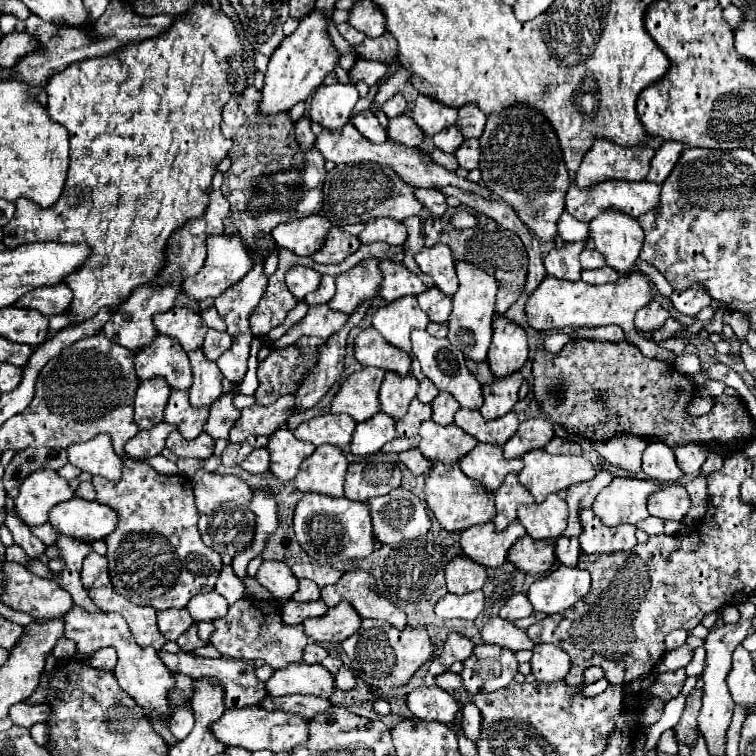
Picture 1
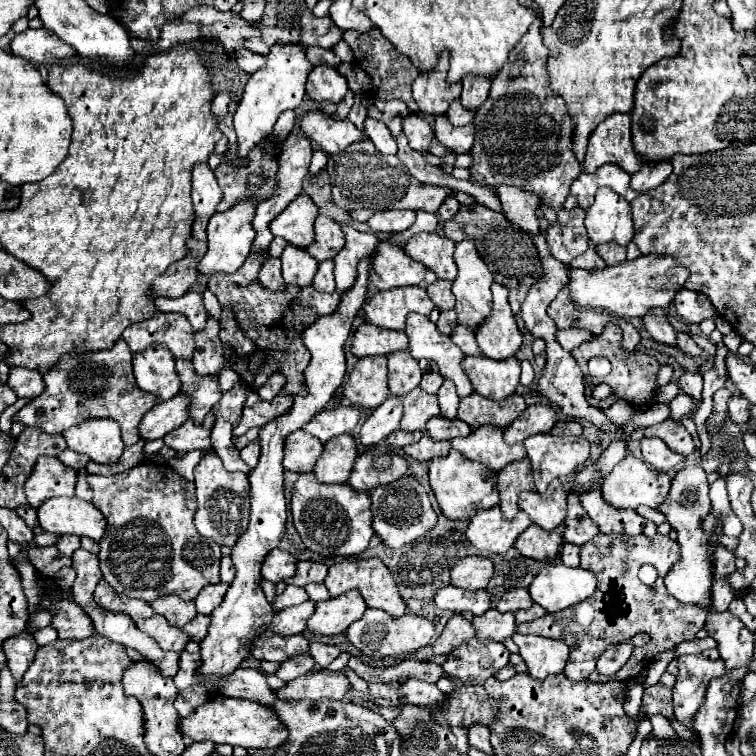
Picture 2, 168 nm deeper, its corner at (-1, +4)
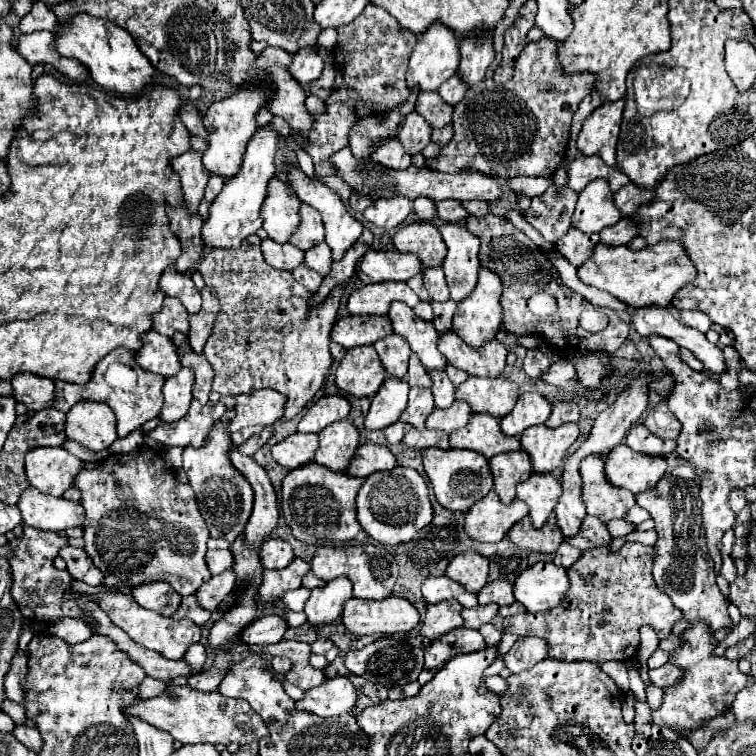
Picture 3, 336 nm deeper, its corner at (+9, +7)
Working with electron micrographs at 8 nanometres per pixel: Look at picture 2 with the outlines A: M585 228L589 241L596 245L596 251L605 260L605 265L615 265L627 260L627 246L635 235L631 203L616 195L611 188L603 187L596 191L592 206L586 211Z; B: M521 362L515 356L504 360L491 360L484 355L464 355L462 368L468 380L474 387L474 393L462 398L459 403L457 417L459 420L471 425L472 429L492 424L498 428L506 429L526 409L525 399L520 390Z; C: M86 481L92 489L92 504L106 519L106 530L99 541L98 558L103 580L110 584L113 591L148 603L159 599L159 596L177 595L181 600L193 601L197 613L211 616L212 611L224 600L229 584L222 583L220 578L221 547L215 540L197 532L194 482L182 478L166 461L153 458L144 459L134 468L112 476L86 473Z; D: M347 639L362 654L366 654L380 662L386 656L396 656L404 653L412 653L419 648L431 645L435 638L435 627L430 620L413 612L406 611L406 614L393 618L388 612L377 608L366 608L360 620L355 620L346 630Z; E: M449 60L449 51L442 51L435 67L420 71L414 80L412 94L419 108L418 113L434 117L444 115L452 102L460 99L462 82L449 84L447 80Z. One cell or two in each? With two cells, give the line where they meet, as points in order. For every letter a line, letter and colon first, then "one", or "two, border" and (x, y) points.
A: two, border (596, 245), (612, 241), (626, 247)
B: two, border (518, 392), (502, 399), (491, 399), (476, 392), (474, 393)
C: two, border (220, 581), (206, 585), (192, 600)
D: one
E: one

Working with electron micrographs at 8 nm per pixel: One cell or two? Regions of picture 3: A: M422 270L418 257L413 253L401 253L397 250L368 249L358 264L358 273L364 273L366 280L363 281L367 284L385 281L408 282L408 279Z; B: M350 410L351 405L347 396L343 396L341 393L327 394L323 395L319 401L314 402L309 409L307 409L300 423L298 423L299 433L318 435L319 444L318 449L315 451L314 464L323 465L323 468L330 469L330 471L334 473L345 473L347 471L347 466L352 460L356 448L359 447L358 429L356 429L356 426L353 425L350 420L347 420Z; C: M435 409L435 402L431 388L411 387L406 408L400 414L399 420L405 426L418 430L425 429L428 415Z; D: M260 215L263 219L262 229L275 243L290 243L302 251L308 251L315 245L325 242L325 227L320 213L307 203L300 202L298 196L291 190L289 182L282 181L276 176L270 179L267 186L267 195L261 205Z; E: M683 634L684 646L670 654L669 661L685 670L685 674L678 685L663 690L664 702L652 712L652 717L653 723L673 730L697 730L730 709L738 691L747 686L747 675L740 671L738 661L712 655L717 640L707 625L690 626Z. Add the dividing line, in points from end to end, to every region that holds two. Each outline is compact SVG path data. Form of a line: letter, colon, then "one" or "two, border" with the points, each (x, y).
A: one
B: two, border (346, 420), (336, 420), (316, 433)
C: one
D: two, border (303, 204), (299, 207), (299, 224), (289, 237), (289, 242)
E: one

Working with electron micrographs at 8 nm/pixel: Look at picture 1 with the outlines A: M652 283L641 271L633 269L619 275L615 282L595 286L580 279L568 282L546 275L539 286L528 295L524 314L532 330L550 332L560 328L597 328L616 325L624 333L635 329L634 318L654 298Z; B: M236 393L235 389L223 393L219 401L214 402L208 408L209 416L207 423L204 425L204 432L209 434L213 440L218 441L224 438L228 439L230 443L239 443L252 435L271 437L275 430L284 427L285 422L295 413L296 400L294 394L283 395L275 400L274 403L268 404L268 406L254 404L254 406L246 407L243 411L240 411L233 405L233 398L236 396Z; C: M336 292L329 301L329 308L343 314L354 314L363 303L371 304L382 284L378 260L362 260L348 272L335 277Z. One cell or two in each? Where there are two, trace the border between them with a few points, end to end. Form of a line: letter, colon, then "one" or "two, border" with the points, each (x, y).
A: one
B: two, border (241, 411), (229, 430), (228, 439)
C: one

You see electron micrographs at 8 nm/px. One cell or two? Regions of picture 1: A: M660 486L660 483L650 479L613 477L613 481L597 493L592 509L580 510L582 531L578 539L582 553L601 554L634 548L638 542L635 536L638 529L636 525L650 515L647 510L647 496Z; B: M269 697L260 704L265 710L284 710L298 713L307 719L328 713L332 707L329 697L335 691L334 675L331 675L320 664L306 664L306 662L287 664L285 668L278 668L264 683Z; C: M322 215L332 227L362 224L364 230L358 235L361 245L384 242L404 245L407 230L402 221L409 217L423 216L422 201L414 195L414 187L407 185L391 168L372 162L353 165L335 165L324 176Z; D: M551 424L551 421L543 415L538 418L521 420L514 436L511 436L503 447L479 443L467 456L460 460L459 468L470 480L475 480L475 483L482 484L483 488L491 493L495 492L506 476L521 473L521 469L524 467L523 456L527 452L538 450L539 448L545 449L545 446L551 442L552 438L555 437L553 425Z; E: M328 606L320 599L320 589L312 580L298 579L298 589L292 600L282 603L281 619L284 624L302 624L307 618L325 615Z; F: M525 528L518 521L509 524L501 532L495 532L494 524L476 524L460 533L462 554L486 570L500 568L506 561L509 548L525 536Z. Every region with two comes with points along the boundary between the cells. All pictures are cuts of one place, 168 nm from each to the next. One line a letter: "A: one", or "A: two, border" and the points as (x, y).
A: two, border (592, 509), (593, 513), (607, 526), (626, 523), (635, 525)
B: two, border (269, 696), (309, 694), (328, 699)
C: two, border (401, 221), (391, 217), (379, 216), (369, 219), (364, 225)
D: two, border (502, 447), (502, 454), (507, 459), (514, 457), (522, 459)
E: two, border (292, 599), (294, 598), (297, 601), (319, 599)
F: one

